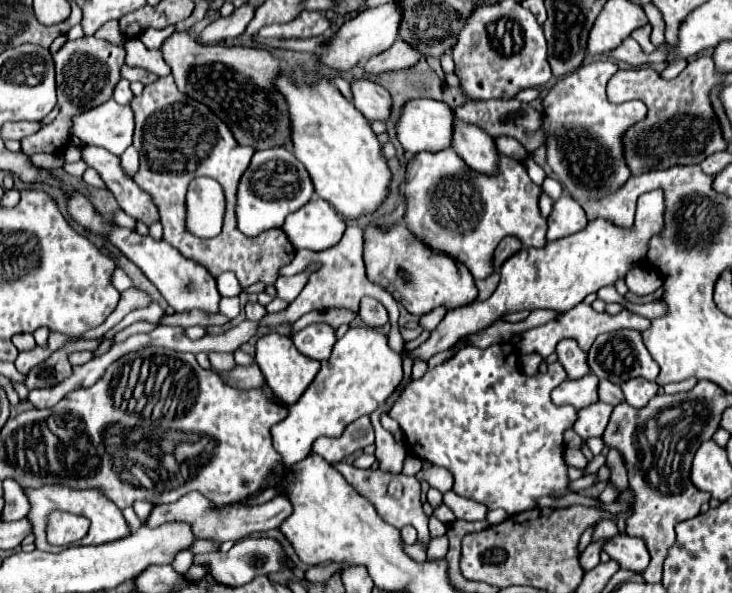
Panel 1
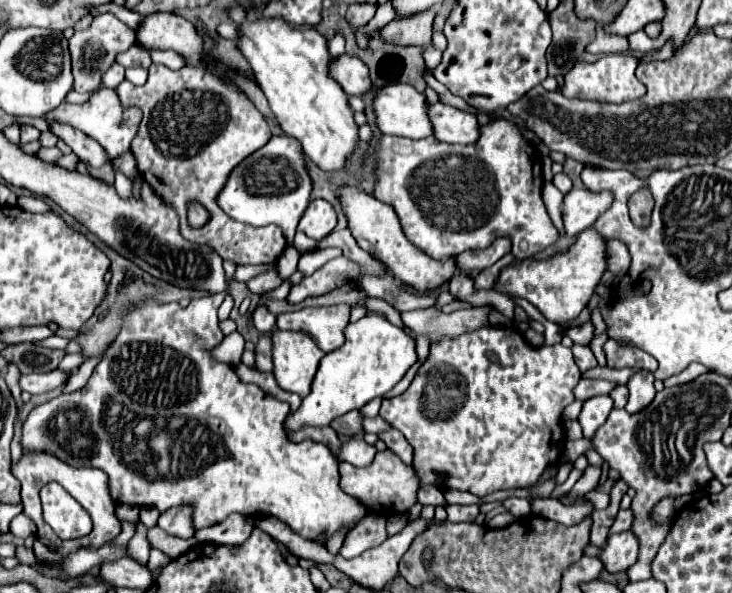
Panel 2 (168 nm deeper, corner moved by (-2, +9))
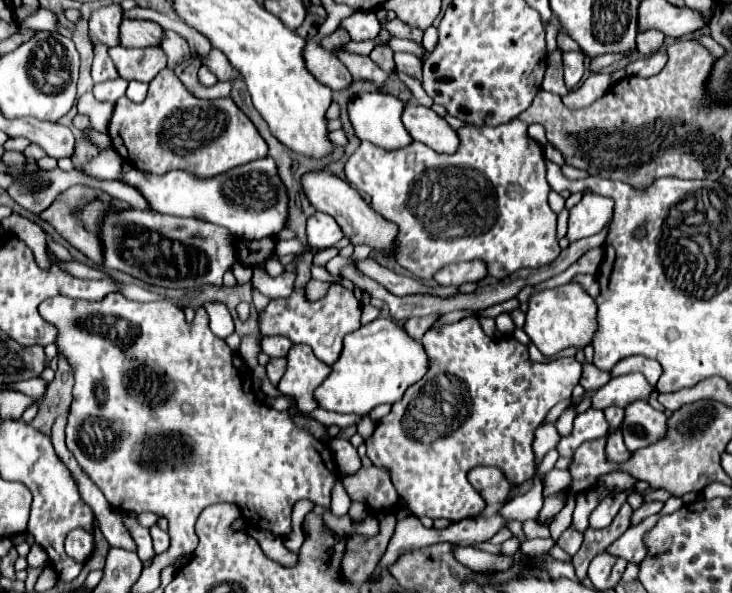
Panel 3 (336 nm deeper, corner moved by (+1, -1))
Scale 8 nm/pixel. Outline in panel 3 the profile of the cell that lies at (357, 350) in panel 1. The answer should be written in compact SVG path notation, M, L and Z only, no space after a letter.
M380 315L344 337L342 355L332 365L330 375L314 391L314 399L318 407L326 411L368 415L376 405L396 403L410 385L424 377L426 369L428 359L422 343L410 339L396 321Z

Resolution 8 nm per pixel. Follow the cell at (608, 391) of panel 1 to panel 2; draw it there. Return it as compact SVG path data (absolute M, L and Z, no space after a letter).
M617 385L609 395L615 401L615 409L623 409L625 407L625 403L627 403L627 387L625 385Z

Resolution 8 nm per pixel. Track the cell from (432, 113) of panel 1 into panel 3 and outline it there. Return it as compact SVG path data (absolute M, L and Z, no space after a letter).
M378 91L362 93L348 105L348 115L350 115L350 121L354 125L358 139L370 141L382 149L402 149L412 143L412 137L408 135L402 123L402 111L404 111L404 103L398 97L378 93Z

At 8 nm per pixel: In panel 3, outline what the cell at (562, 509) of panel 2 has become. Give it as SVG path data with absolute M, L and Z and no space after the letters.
M570 525L570 527L560 535L560 539L556 541L556 545L562 547L566 553L574 555L574 553L580 549L580 545L582 545L582 533Z

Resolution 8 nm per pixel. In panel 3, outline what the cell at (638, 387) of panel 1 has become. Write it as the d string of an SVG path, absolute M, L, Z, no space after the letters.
M636 399L626 407L626 417L622 423L622 435L628 451L636 451L654 443L664 435L666 413L654 409L648 401Z

